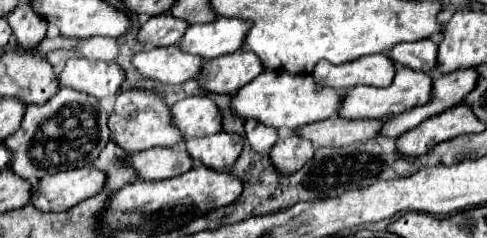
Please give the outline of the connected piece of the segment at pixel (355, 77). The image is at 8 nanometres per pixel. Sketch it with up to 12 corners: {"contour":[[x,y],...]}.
{"contour":[[367,55],[347,65],[319,61],[317,85],[345,91],[355,85],[387,87],[395,63]]}

